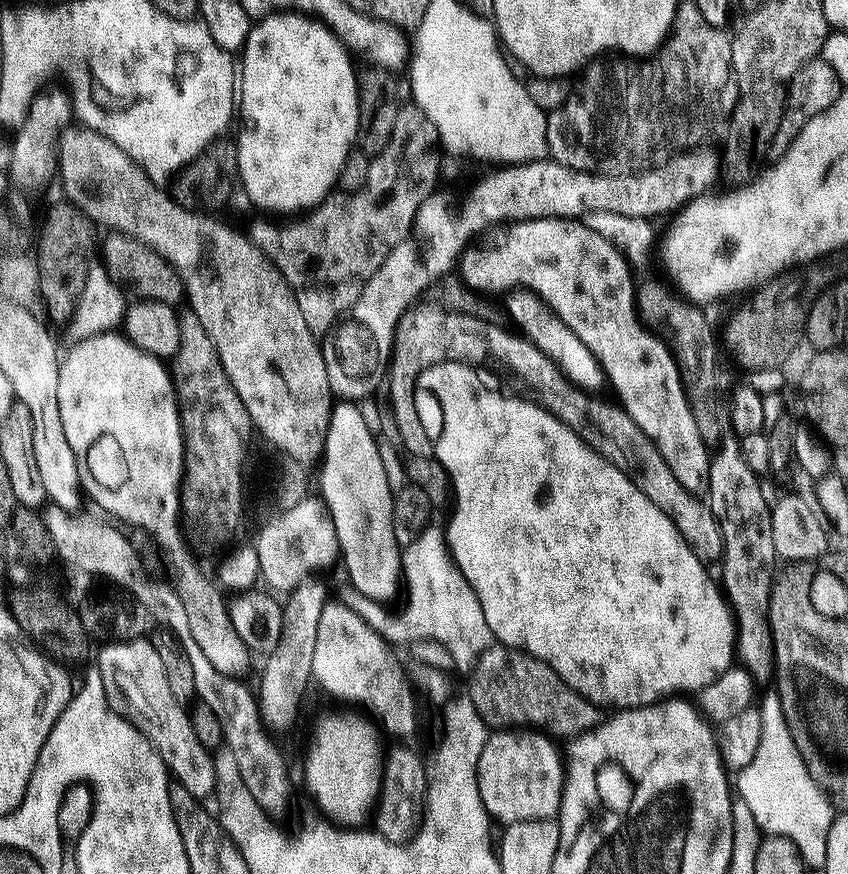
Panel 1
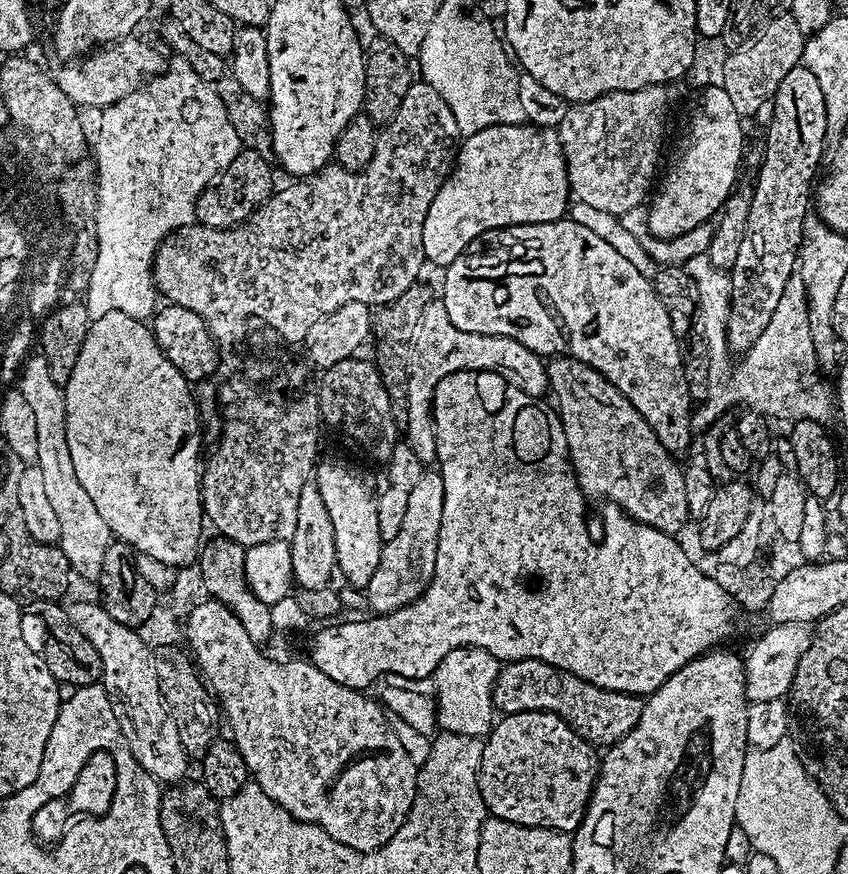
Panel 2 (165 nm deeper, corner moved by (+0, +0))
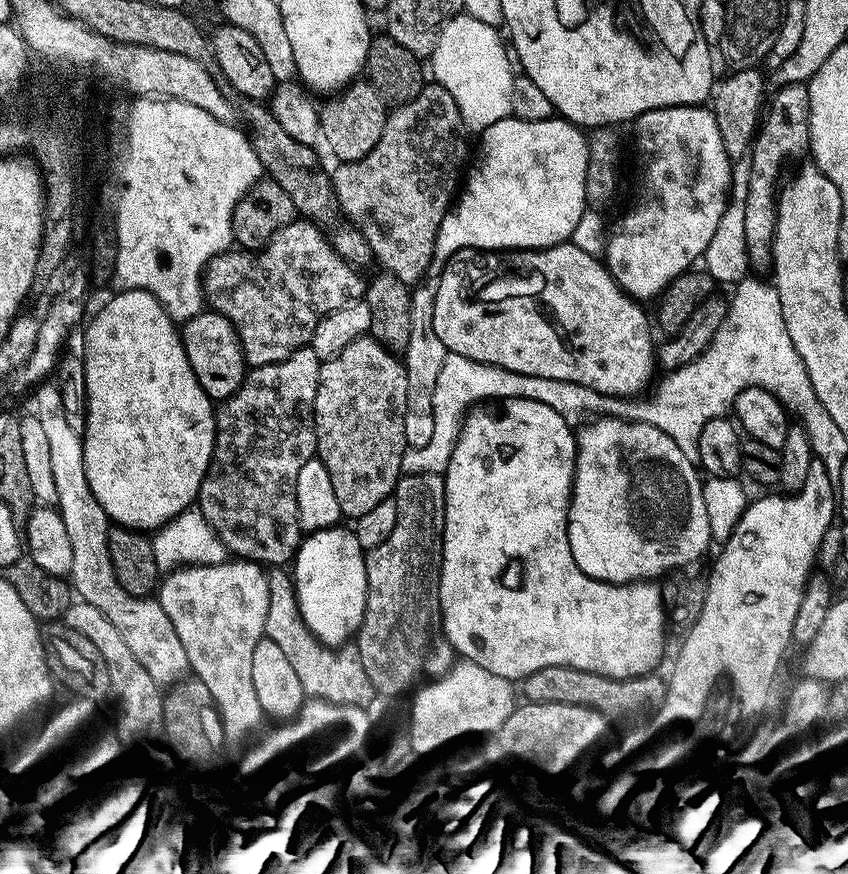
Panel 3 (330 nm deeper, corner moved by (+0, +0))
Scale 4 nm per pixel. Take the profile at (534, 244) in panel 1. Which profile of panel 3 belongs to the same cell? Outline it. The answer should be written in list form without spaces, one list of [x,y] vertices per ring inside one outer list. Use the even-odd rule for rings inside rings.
[[[571,242],[555,244],[553,248],[505,250],[503,252],[485,252],[466,247],[460,252],[454,253],[443,265],[443,268],[444,273],[441,274],[440,281],[434,284],[432,313],[434,314],[434,334],[438,334],[442,346],[448,352],[460,354],[465,358],[473,359],[474,362],[505,367],[506,370],[517,371],[518,374],[537,376],[538,378],[554,378],[562,382],[574,382],[578,386],[598,390],[598,394],[603,396],[636,398],[653,383],[652,367],[654,369],[657,367],[658,356],[654,351],[654,344],[652,348],[653,325],[650,323],[649,313],[648,316],[644,313],[645,305],[633,300],[631,296],[627,296],[616,285],[616,279],[608,273],[607,267],[597,257],[580,250],[578,246]]]

